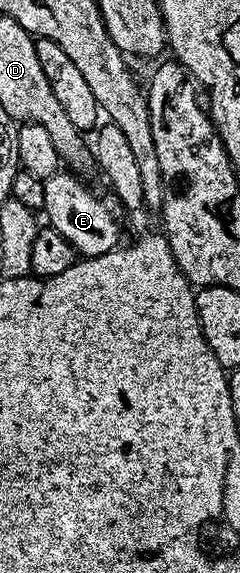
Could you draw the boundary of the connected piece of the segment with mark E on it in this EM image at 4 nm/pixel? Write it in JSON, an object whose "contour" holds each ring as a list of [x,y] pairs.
{"contour":[[[61,170],[55,176],[48,177],[44,181],[46,202],[42,212],[43,215],[48,215],[47,223],[50,227],[58,230],[58,234],[62,234],[62,238],[66,238],[66,242],[70,242],[72,249],[81,257],[101,256],[111,252],[121,243],[120,224],[112,213],[113,205],[91,196],[79,183],[83,184],[67,170]]]}

